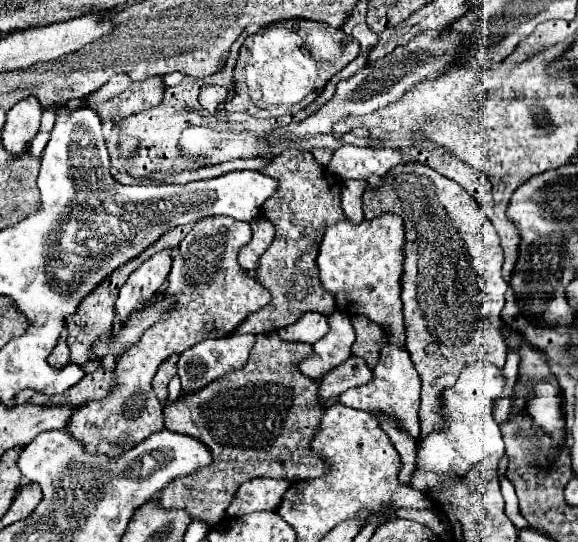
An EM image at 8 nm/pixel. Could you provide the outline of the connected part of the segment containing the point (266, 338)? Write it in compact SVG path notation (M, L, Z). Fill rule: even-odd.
M276 332L258 334L250 360L242 370L230 372L204 390L168 404L168 422L164 422L164 428L204 442L204 446L212 450L212 466L204 466L204 470L196 470L196 474L176 478L176 482L168 484L160 492L164 506L184 508L192 518L216 524L224 518L238 486L250 478L266 476L290 482L318 478L328 470L328 466L308 450L324 414L324 406L316 402L318 382L296 370L298 360L310 352L310 344L284 342Z

